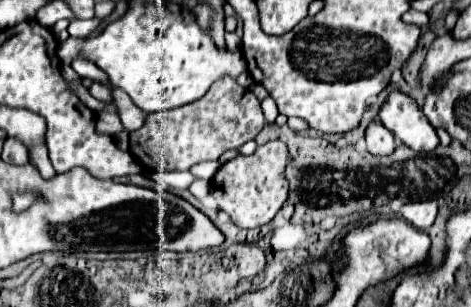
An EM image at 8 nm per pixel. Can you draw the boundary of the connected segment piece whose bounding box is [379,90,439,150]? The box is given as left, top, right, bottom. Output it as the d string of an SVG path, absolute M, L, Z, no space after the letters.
M391 92L379 110L379 118L383 126L413 150L433 150L439 144L435 128L405 92Z

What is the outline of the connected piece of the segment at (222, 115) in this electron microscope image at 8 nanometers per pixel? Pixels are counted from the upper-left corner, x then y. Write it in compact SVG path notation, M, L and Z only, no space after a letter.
M223 76L211 84L211 88L197 102L185 106L155 112L149 116L149 148L151 158L165 170L189 170L189 166L219 160L219 156L231 148L237 148L255 136L265 126L257 96L249 88L241 88L233 78Z

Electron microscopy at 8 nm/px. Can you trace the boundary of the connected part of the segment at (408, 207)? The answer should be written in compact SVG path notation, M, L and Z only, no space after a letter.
M437 198L421 200L421 202L409 202L401 206L401 216L413 224L415 228L427 228L433 224L437 216Z

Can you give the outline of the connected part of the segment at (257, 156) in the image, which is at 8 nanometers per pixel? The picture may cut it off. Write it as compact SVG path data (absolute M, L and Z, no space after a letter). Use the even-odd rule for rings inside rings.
M271 140L259 146L251 156L235 156L227 164L223 164L213 176L211 192L221 192L221 210L229 214L229 218L239 228L257 228L267 224L287 200L287 180L283 178L283 168L287 166L287 146L281 140ZM221 180L221 186L217 186Z

